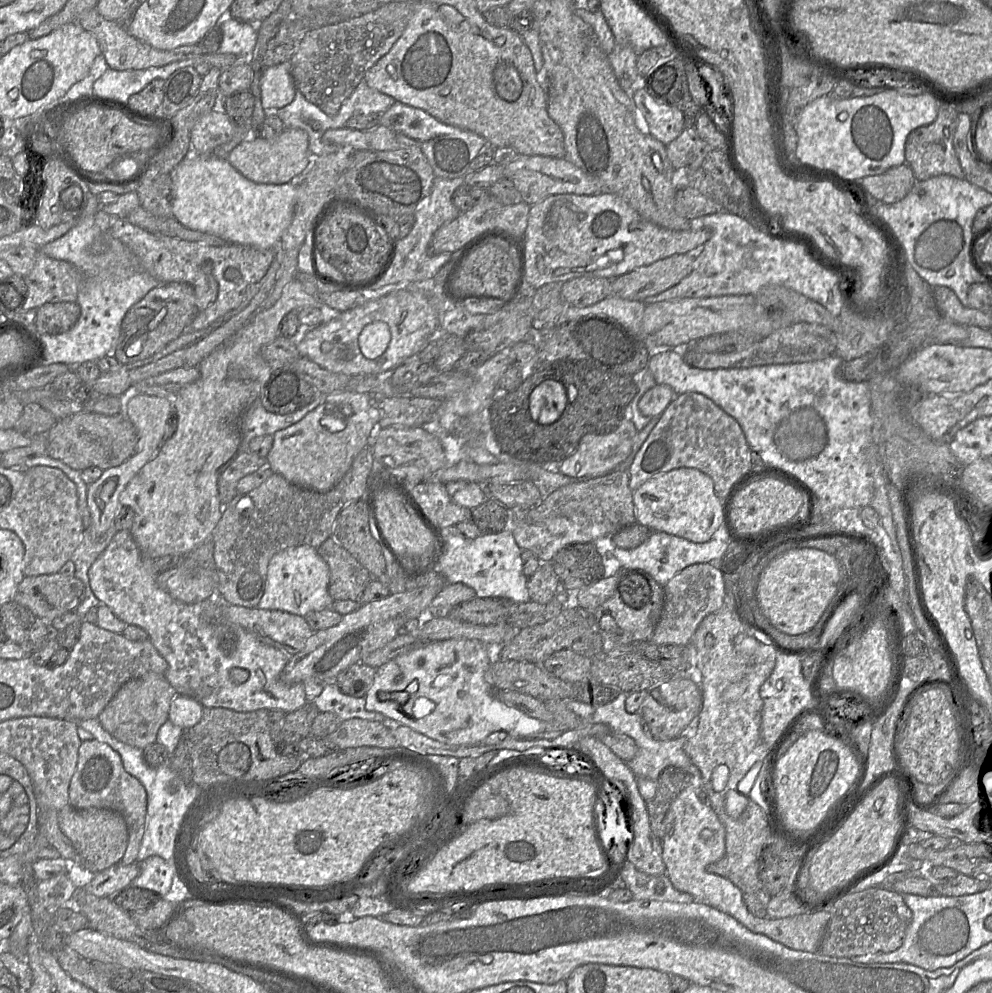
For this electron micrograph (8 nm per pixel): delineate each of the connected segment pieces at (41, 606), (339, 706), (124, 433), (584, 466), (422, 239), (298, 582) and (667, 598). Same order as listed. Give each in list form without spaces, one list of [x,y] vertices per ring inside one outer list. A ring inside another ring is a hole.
[[[60,572],[25,576],[13,598],[45,622],[51,622],[61,614],[75,612],[83,599],[82,581]]]
[[[335,682],[325,684],[322,693],[313,700],[320,712],[330,712],[342,721],[359,718],[382,722],[389,729],[392,719],[379,712],[368,711],[365,708],[365,697],[353,697],[342,693]]]
[[[78,412],[56,421],[47,432],[47,439],[48,456],[72,469],[98,467],[105,470],[119,466],[136,452],[139,433],[123,412],[115,415]]]
[[[623,419],[619,427],[610,434],[587,434],[581,439],[575,453],[559,464],[557,471],[575,480],[608,474],[630,455],[636,433],[632,421]]]
[[[434,178],[430,195],[424,198],[416,207],[412,229],[405,238],[396,240],[393,262],[385,275],[372,286],[372,289],[391,285],[395,286],[395,290],[406,289],[412,283],[429,282],[451,260],[453,253],[443,252],[437,255],[430,255],[428,254],[428,247],[434,233],[443,224],[452,221],[460,214],[460,211],[453,204],[453,194],[463,183],[463,178]]]
[[[301,545],[278,552],[269,561],[265,589],[258,607],[303,617],[312,611],[331,608],[334,600],[328,591],[329,577],[329,567],[317,548]]]
[[[698,563],[684,568],[664,586],[664,607],[650,641],[654,644],[686,646],[701,621],[722,607],[724,597],[724,576],[717,567]]]

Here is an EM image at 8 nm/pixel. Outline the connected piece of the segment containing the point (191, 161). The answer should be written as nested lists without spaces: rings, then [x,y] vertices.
[[[187,155],[170,173],[173,217],[192,230],[212,234],[228,244],[274,249],[290,226],[298,183],[258,184],[246,179],[226,158]]]

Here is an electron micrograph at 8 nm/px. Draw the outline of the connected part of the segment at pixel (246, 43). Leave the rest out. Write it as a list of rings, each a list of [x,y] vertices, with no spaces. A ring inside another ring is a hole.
[[[223,18],[217,22],[222,32],[219,53],[233,54],[240,60],[249,60],[257,44],[257,26],[231,18]]]

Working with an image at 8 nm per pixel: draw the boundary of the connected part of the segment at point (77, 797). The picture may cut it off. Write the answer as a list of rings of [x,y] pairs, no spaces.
[[[96,739],[81,742],[75,772],[69,785],[69,803],[76,809],[105,808],[120,813],[127,825],[128,843],[121,864],[137,862],[146,826],[147,795],[142,784],[123,767],[120,755]]]

